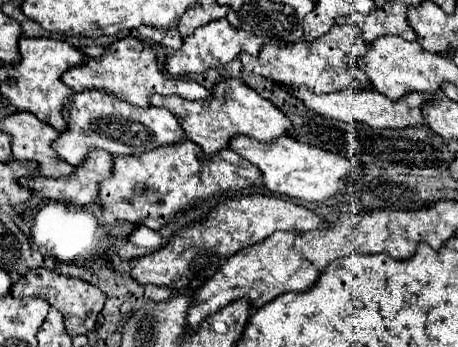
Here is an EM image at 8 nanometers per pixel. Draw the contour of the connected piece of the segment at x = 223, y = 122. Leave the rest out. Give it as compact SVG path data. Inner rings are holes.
M225 78L217 82L211 90L211 100L183 100L179 96L151 96L149 100L153 106L167 108L177 120L179 126L185 132L185 138L195 142L205 156L213 156L219 150L229 146L229 140L237 134L247 134L259 142L271 142L291 128L291 122L287 116L277 110L269 100L259 96L255 90L245 86L237 78Z

